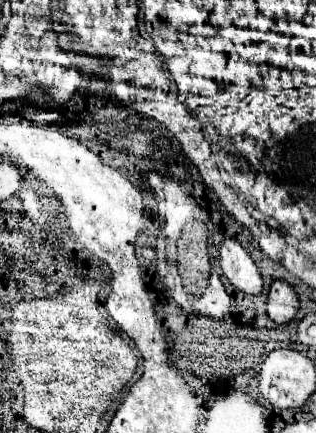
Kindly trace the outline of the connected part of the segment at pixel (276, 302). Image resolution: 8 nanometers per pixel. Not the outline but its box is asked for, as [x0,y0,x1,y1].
[265,280,299,324]

